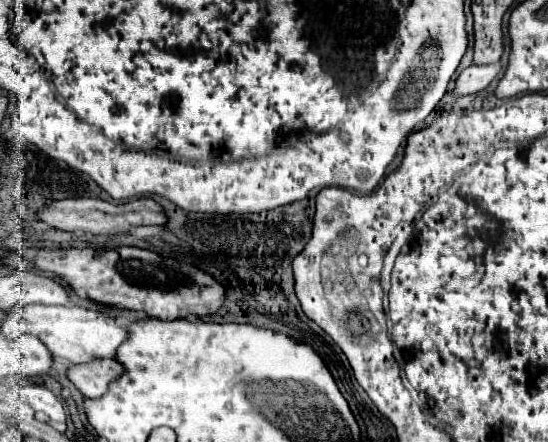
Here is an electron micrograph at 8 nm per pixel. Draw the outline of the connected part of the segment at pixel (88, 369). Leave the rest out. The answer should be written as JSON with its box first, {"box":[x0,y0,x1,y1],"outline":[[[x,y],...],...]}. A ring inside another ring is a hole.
{"box":[67,359,123,397],"outline":[[[93,359],[93,363],[69,365],[67,379],[81,391],[83,397],[101,397],[107,393],[109,383],[123,373],[115,359]]]}

